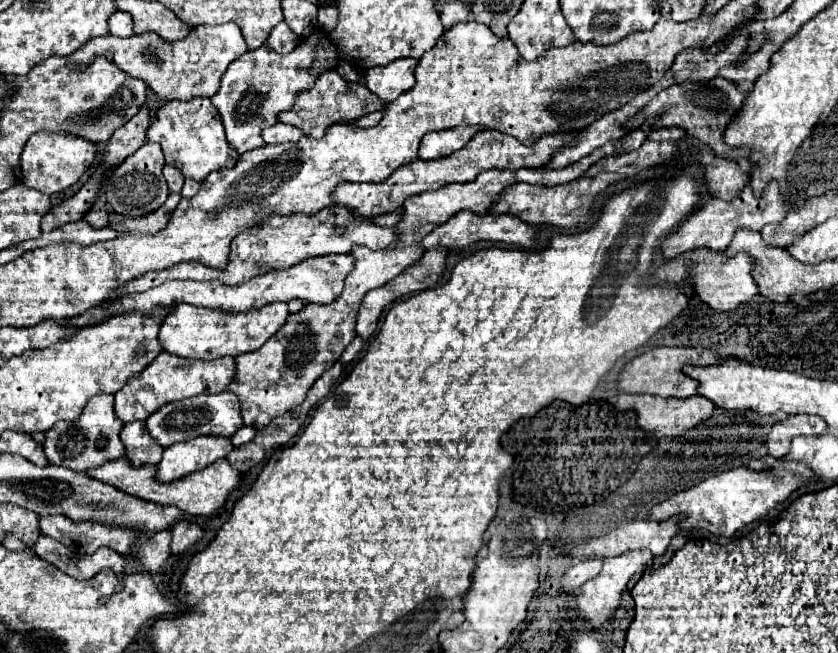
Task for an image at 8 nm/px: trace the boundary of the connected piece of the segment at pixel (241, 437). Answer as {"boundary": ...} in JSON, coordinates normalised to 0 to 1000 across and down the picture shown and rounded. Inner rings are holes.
{"boundary":[[[286,654],[282,663],[279,663],[279,669],[277,669],[277,681],[279,685],[284,685],[284,681],[291,681],[291,678],[296,678],[301,669],[305,666],[305,657],[301,657],[301,654]]]}

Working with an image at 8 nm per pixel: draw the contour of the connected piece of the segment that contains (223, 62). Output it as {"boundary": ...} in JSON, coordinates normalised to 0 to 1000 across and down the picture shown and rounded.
{"boundary":[[[279,35],[267,38],[236,38],[227,47],[227,54],[210,66],[198,66],[189,60],[184,51],[174,54],[158,54],[153,60],[124,54],[95,72],[93,81],[81,84],[88,100],[103,100],[110,87],[126,87],[146,109],[155,112],[158,118],[169,121],[191,152],[198,155],[224,155],[229,149],[253,149],[260,133],[263,121],[270,112],[272,100],[282,93],[286,84],[296,78],[296,69]]]}

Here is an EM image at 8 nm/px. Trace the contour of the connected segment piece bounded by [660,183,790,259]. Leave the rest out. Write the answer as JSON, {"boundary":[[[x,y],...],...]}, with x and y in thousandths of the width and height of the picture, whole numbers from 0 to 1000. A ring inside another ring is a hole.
{"boundary":[[[919,280],[912,292],[912,302],[905,305],[897,292],[895,283],[890,283],[883,299],[874,308],[862,308],[862,305],[845,305],[840,314],[835,314],[828,326],[823,326],[816,342],[811,345],[809,354],[804,354],[802,360],[797,360],[792,369],[790,369],[790,391],[792,397],[804,397],[809,394],[811,387],[816,384],[826,384],[826,381],[835,381],[835,378],[842,378],[847,384],[862,384],[866,381],[866,375],[874,369],[876,363],[876,354],[881,348],[890,348],[890,351],[897,351],[897,354],[907,354],[912,345],[916,342],[928,342],[938,332],[938,326],[943,323],[943,314],[933,311],[933,302],[931,302],[931,286],[928,280]]]}

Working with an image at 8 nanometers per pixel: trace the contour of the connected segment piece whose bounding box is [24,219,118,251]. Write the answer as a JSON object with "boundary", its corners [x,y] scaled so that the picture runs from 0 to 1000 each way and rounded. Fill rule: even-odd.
{"boundary":[[[100,335],[81,342],[76,348],[69,348],[60,357],[50,357],[45,366],[36,366],[29,372],[29,384],[33,384],[33,372],[38,375],[38,381],[43,378],[53,378],[60,372],[95,372],[95,375],[110,375],[115,369],[129,369],[129,366],[138,366],[141,357],[134,348],[124,348],[124,351],[112,351],[107,348]]]}

